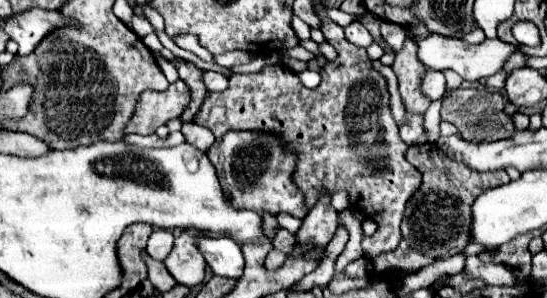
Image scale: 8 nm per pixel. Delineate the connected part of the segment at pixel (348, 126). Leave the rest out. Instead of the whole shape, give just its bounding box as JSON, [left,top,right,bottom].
[195,18,421,258]

